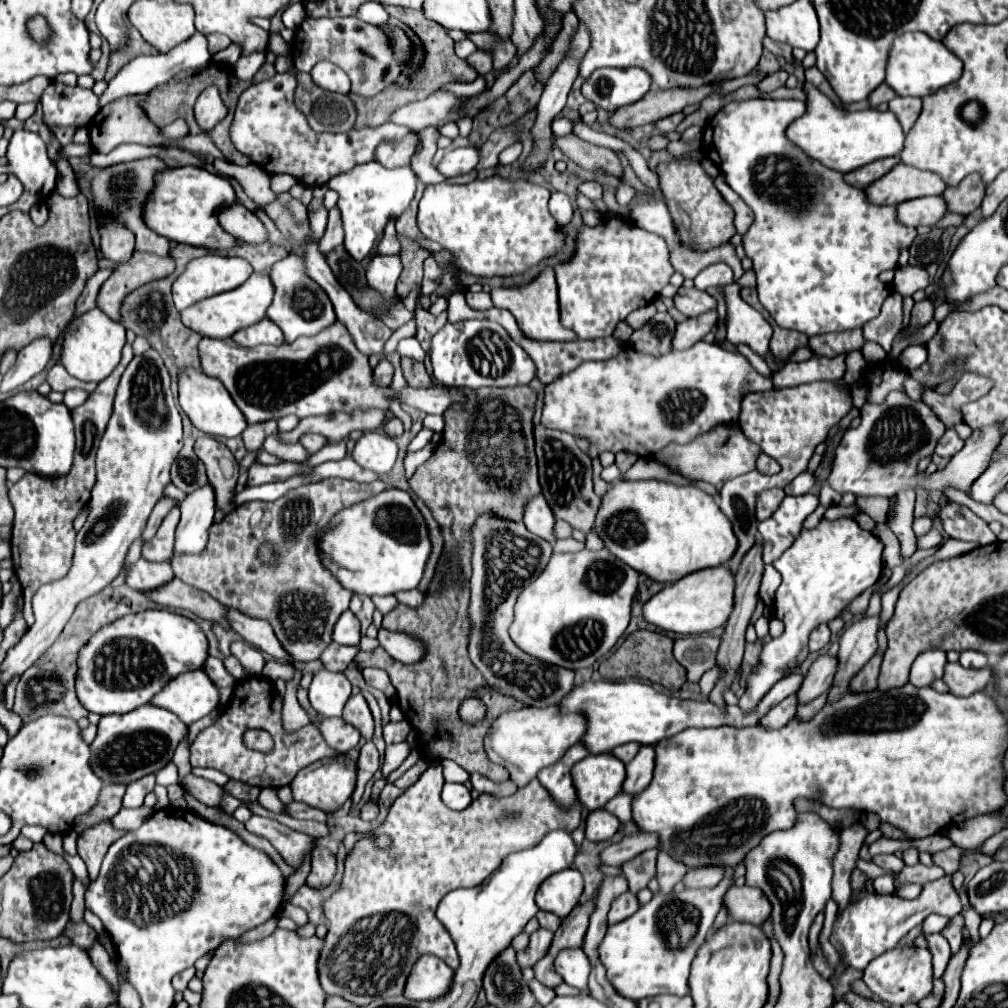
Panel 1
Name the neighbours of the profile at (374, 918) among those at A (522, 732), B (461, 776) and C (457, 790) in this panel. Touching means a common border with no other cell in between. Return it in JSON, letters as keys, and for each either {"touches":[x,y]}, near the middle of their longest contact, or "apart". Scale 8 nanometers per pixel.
{"A":{"touches":[527,783]},"B":{"touches":[442,771]},"C":{"touches":[447,806]}}

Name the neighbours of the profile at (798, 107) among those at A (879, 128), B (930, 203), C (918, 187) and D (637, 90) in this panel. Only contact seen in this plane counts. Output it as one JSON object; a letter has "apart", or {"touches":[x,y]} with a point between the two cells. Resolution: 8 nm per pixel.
{"A":{"touches":[803,150]},"B":{"touches":[900,221]},"C":{"touches":[876,203]},"D":"apart"}

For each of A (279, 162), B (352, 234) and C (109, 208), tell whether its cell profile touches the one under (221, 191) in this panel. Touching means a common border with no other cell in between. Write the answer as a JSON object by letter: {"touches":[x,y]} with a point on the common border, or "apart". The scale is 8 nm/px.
{"A":"apart","B":"apart","C":{"touches":[145,206]}}

